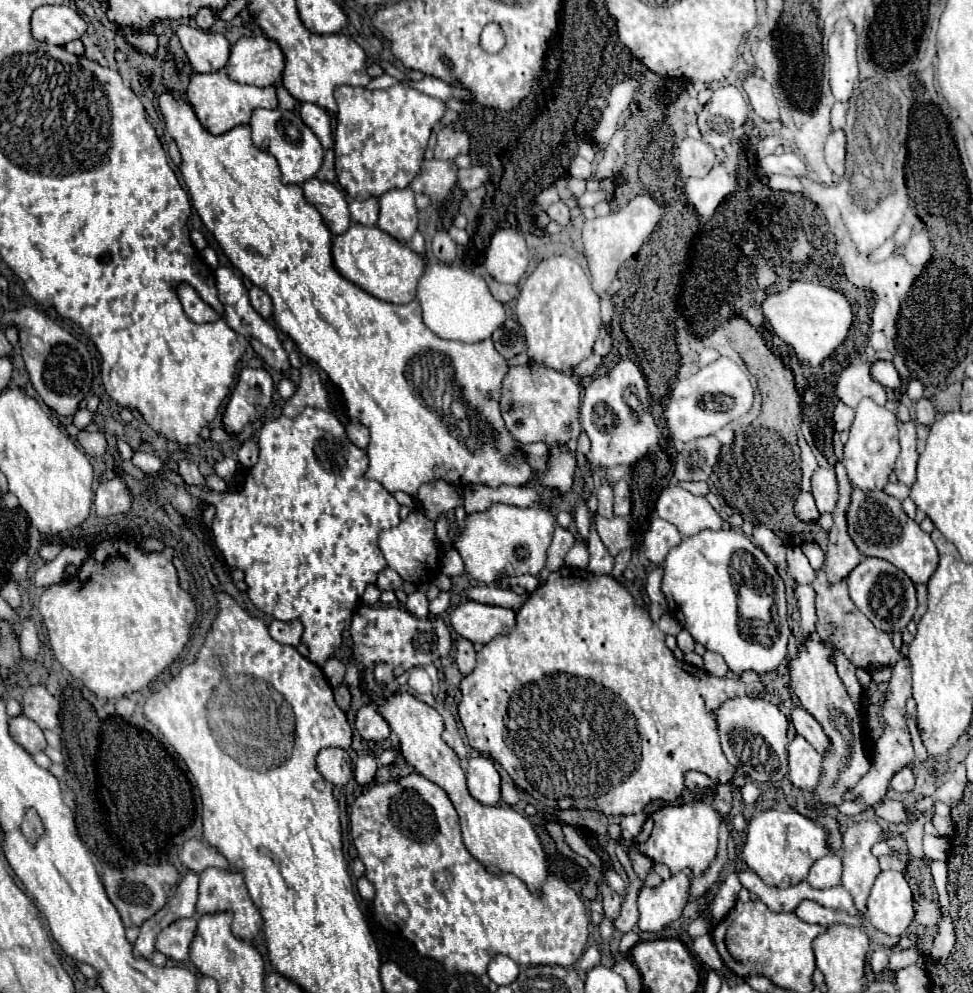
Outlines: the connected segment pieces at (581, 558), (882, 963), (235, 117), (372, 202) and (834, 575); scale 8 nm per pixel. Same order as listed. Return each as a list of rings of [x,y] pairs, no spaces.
[[[577,539],[575,545],[573,545],[573,549],[567,553],[565,563],[567,563],[569,567],[581,567],[581,569],[585,569],[587,563],[589,563],[589,551],[587,551],[587,545],[585,545],[583,541]]]
[[[877,947],[873,953],[871,953],[871,959],[869,959],[871,967],[875,973],[887,969],[887,963],[889,963],[889,951],[883,949],[883,947]]]
[[[219,69],[207,75],[191,75],[189,85],[187,85],[187,103],[193,107],[199,123],[211,133],[211,135],[223,135],[227,131],[231,131],[237,125],[247,125],[251,119],[251,113],[257,107],[263,109],[273,109],[277,107],[277,95],[275,95],[275,87],[255,87],[255,85],[241,85],[229,79],[227,69]]]
[[[369,197],[365,201],[353,201],[349,205],[351,211],[351,219],[355,223],[363,223],[363,225],[375,225],[377,217],[379,217],[379,203],[377,197]]]
[[[843,463],[835,465],[837,471],[837,481],[839,481],[839,505],[833,515],[833,529],[829,533],[829,547],[827,547],[827,557],[825,557],[825,572],[829,583],[837,583],[845,579],[855,565],[861,563],[863,555],[857,551],[855,543],[847,535],[847,521],[845,521],[845,511],[849,505],[851,497],[851,483],[847,479]]]

